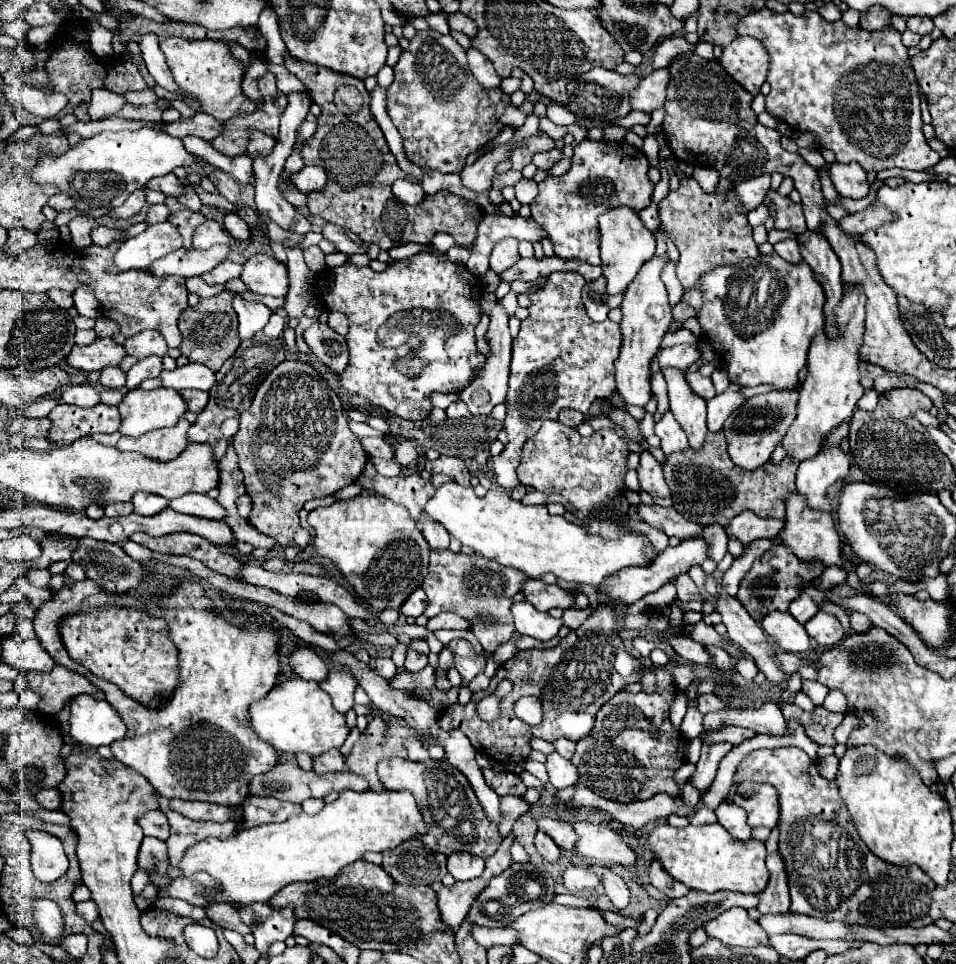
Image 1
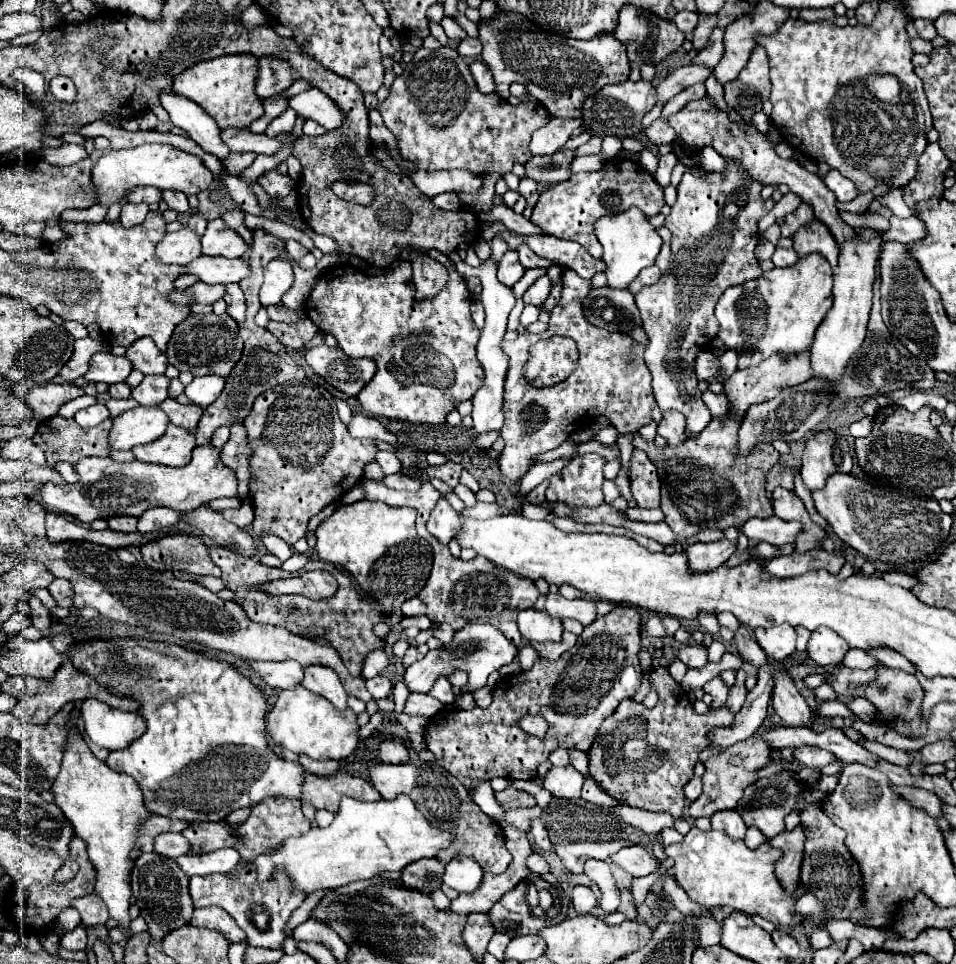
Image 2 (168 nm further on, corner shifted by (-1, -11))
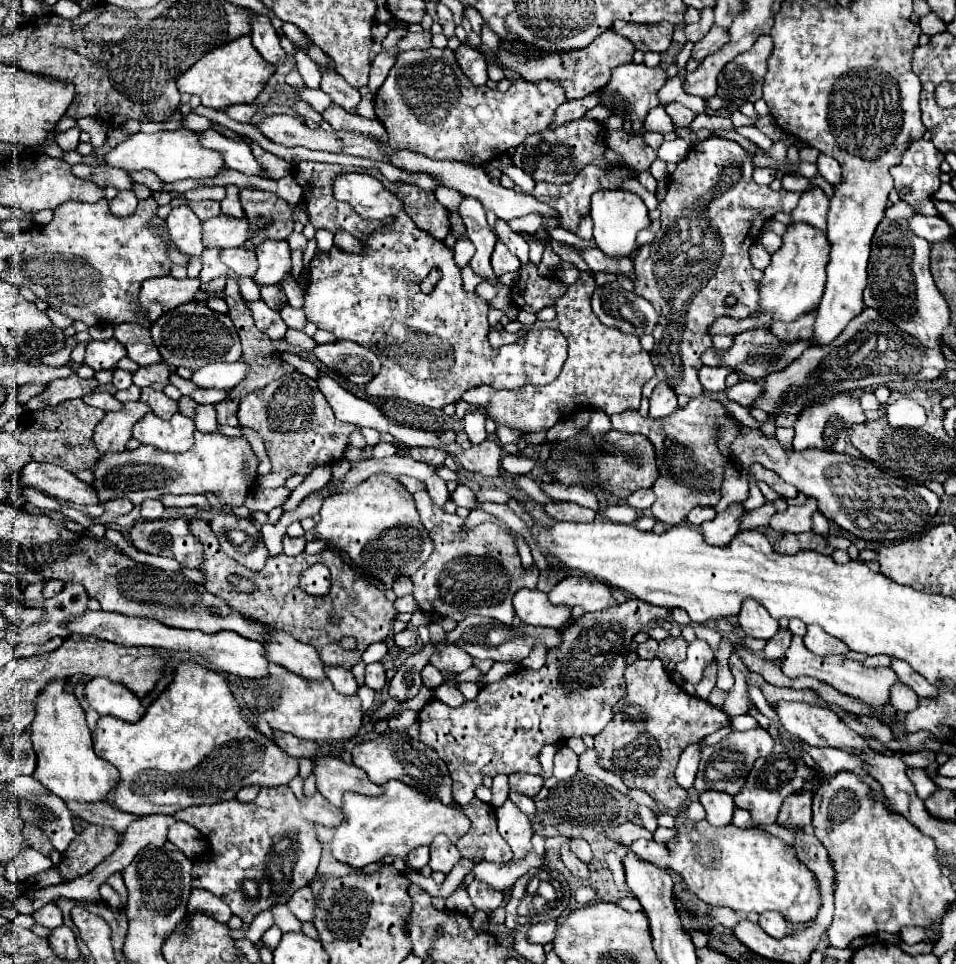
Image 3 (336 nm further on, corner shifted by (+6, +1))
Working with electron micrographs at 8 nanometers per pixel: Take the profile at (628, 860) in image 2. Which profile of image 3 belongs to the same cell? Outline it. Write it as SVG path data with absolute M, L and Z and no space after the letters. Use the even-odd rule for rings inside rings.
M685 819L675 827L675 831L677 831L677 835L667 843L667 847L665 847L665 843L655 843L655 841L647 841L647 839L633 841L633 853L639 859L645 859L653 865L673 869L675 873L681 875L687 889L709 905L731 907L733 911L741 911L741 913L779 911L787 921L793 921L793 923L805 923L805 921L813 921L817 917L817 909L821 907L821 897L815 887L813 873L797 859L793 847L789 847L781 839L773 837L765 829L759 829L759 827L739 829L735 825L715 827L707 820Z

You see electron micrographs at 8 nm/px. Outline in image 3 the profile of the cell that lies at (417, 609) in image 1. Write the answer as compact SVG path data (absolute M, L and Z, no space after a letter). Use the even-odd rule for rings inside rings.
M403 577L403 579L397 579L397 583L393 585L393 591L397 597L405 597L405 595L411 595L413 591L413 583L409 577Z

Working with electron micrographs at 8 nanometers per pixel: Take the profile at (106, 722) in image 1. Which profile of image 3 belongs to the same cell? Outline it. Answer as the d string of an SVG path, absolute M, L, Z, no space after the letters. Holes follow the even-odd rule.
M95 677L85 683L85 701L89 709L97 711L101 717L111 715L129 723L137 723L145 713L139 697L105 677Z

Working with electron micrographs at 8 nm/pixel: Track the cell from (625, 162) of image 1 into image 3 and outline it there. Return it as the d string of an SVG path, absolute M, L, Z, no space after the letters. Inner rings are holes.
M587 165L583 167L575 179L571 183L563 183L563 185L553 185L553 183L535 183L535 189L529 193L531 197L535 197L537 201L549 205L555 213L557 213L557 219L559 219L559 225L571 233L577 233L579 229L579 223L581 223L581 217L585 213L589 213L589 199L593 193L597 191L607 191L607 189L621 189L623 181L631 179L635 173L625 167L625 165L613 165L609 169L601 169L601 167L595 167L595 165Z

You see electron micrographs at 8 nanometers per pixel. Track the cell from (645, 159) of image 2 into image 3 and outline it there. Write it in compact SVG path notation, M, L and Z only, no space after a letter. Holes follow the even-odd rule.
M676 138L673 141L664 141L657 151L657 158L666 163L678 164L688 154L691 147L681 138Z

